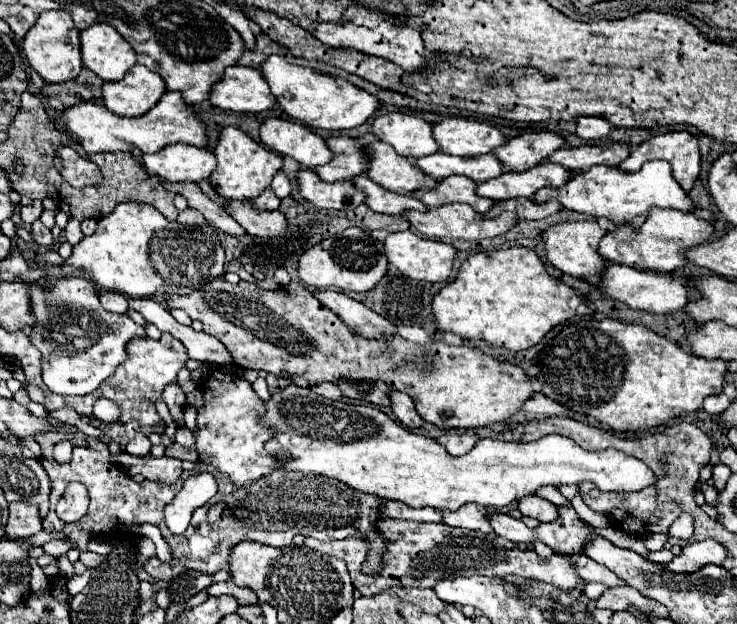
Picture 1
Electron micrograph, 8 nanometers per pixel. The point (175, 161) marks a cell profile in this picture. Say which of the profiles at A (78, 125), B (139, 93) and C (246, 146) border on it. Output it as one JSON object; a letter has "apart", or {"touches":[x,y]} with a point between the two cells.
{"A":{"touches":[172,143]},"B":"apart","C":{"touches":[216,163]}}

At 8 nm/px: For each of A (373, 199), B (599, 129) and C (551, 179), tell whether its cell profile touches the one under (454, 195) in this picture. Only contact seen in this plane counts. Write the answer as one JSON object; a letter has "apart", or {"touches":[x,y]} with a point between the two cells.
{"A":{"touches":[418,200]},"B":"apart","C":{"touches":[482,196]}}

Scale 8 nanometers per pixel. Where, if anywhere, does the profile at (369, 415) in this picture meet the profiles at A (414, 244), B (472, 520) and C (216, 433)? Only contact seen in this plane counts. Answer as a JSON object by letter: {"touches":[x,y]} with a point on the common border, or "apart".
{"A":"apart","B":{"touches":[466,503]},"C":{"touches":[271,438]}}

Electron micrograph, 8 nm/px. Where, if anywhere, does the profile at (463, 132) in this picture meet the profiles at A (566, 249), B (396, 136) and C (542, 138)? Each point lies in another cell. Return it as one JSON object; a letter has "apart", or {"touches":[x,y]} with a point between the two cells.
{"A":"apart","B":{"touches":[434,138]},"C":{"touches":[498,145]}}

